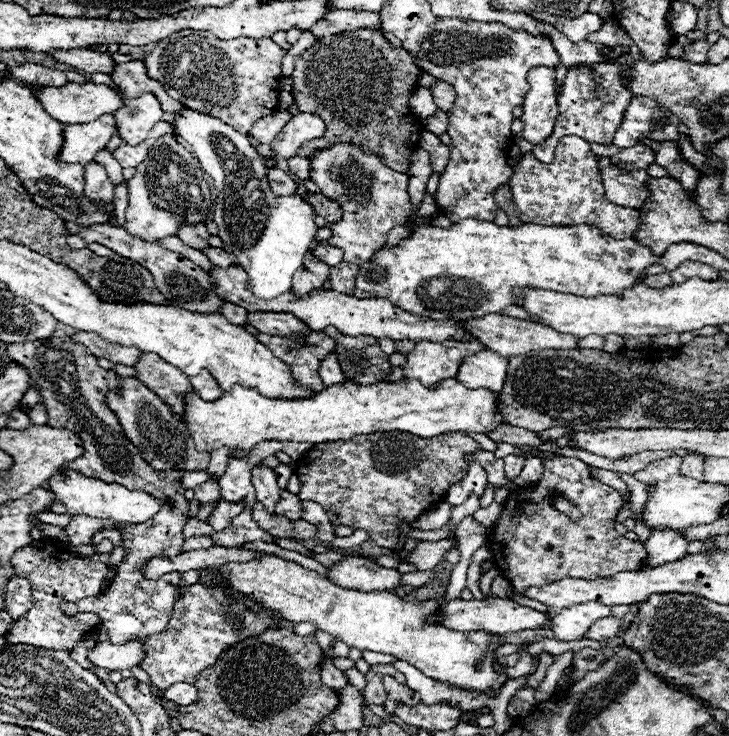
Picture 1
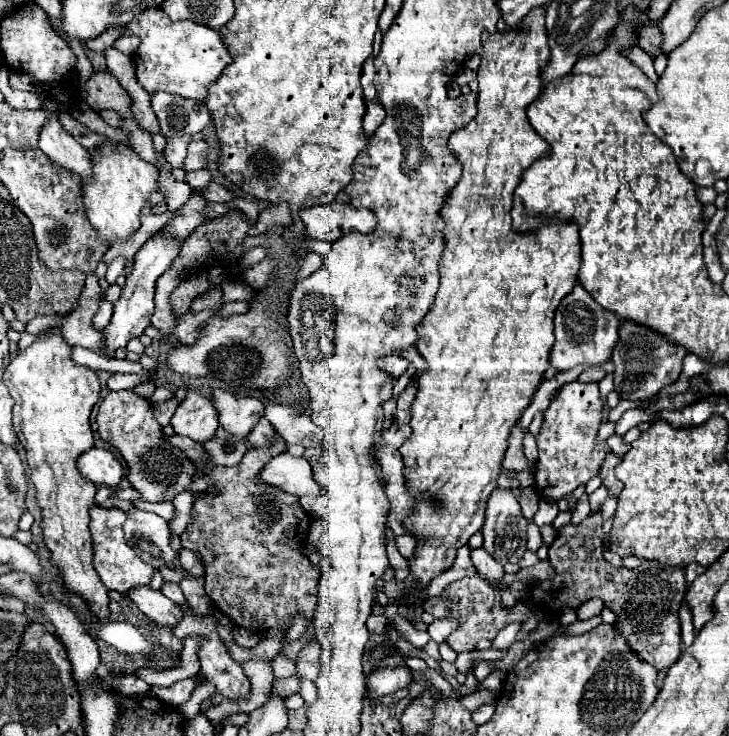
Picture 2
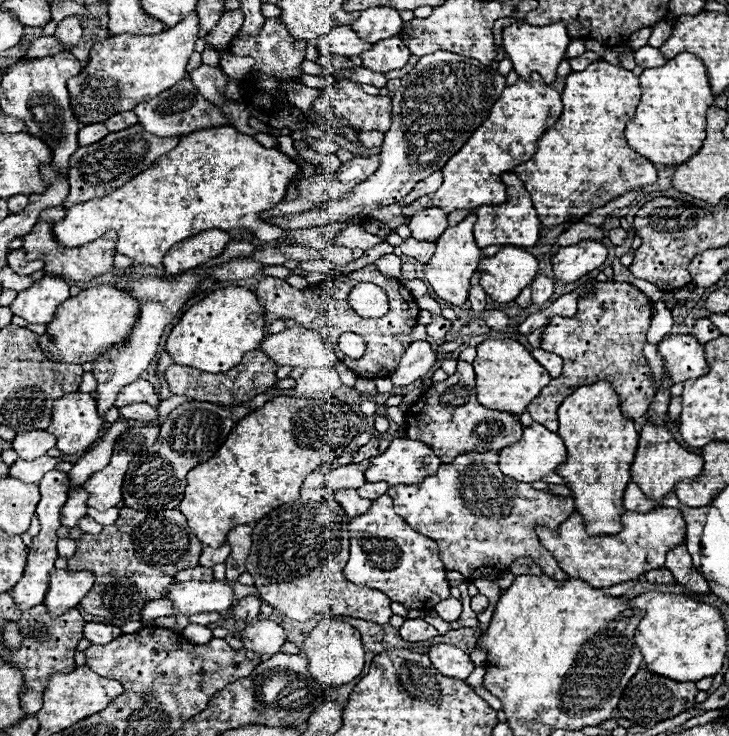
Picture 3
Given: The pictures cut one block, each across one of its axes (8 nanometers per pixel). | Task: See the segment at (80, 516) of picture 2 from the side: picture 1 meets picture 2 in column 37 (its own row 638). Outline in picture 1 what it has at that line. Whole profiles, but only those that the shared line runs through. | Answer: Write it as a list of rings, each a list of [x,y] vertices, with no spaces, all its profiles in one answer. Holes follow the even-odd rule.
[[[470,516],[464,518],[458,524],[458,528],[456,528],[456,540],[458,540],[458,550],[462,554],[462,560],[454,566],[452,576],[450,576],[450,584],[446,588],[446,594],[438,602],[430,600],[430,602],[424,602],[424,604],[412,604],[412,602],[400,600],[392,592],[360,592],[360,590],[348,590],[348,588],[342,588],[342,586],[332,584],[328,578],[320,576],[314,570],[302,568],[296,562],[286,562],[286,560],[282,560],[282,558],[274,556],[274,554],[268,554],[262,560],[250,560],[246,564],[242,564],[242,562],[240,564],[228,564],[220,574],[224,574],[224,580],[228,580],[228,584],[230,584],[230,588],[234,592],[246,594],[248,598],[254,598],[256,602],[262,602],[264,608],[270,608],[270,610],[278,612],[286,620],[292,620],[292,622],[312,622],[320,630],[332,634],[334,638],[346,642],[348,646],[354,646],[358,650],[372,650],[372,652],[382,652],[382,654],[396,656],[398,660],[404,660],[404,662],[412,664],[414,668],[418,668],[424,676],[430,676],[430,678],[440,680],[440,682],[450,682],[450,684],[454,684],[458,688],[484,692],[488,688],[498,688],[506,678],[518,678],[518,676],[524,676],[524,674],[532,674],[536,670],[536,666],[538,666],[538,660],[532,662],[534,658],[530,654],[520,652],[518,664],[512,666],[512,668],[508,668],[506,670],[508,674],[498,676],[496,670],[494,670],[494,658],[492,658],[492,650],[502,644],[502,642],[498,642],[498,638],[490,640],[490,636],[486,632],[458,632],[458,630],[444,628],[442,624],[428,624],[426,622],[426,616],[430,612],[434,612],[440,604],[458,598],[460,592],[466,588],[466,568],[468,568],[468,562],[470,562],[472,554],[486,542],[484,536],[482,536],[482,532],[484,532],[484,526],[480,522],[476,522],[474,518],[470,518]],[[476,660],[482,660],[482,668],[480,670],[476,670],[476,666],[474,666]]]

